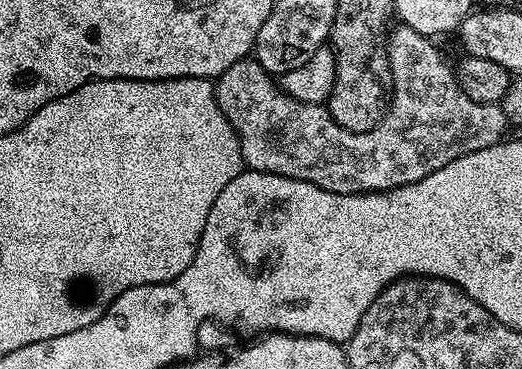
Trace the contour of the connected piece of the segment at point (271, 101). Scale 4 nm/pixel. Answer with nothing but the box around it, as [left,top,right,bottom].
[215,24,506,194]

